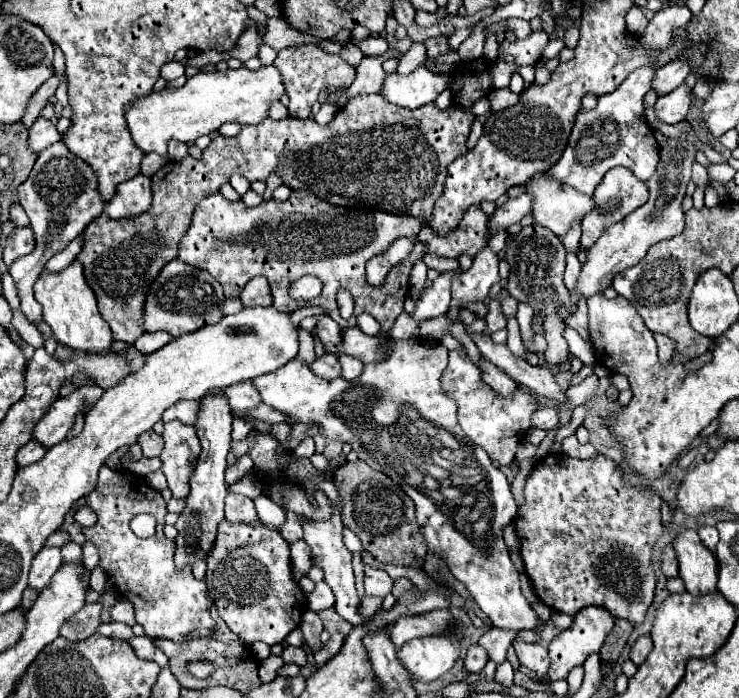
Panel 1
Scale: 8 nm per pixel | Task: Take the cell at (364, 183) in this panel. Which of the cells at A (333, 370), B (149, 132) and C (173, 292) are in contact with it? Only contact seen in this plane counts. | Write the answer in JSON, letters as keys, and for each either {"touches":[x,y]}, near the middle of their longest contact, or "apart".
{"A":"apart","B":{"touches":[255,124]},"C":{"touches":[148,290]}}

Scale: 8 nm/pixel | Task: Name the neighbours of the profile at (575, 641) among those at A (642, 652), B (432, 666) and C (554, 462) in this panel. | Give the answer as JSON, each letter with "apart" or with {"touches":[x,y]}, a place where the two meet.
{"A":"apart","B":"apart","C":{"touches":[597,606]}}

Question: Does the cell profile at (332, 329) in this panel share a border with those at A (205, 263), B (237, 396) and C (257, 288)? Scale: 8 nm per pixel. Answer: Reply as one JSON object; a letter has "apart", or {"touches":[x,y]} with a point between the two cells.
{"A":{"touches":[334,320]},"B":"apart","C":"apart"}

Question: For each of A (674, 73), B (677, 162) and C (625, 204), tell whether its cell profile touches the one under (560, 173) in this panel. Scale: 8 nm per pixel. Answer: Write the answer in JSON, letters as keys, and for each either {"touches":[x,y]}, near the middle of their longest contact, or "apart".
{"A":{"touches":[654,78]},"B":{"touches":[656,166]},"C":{"touches":[615,167]}}

